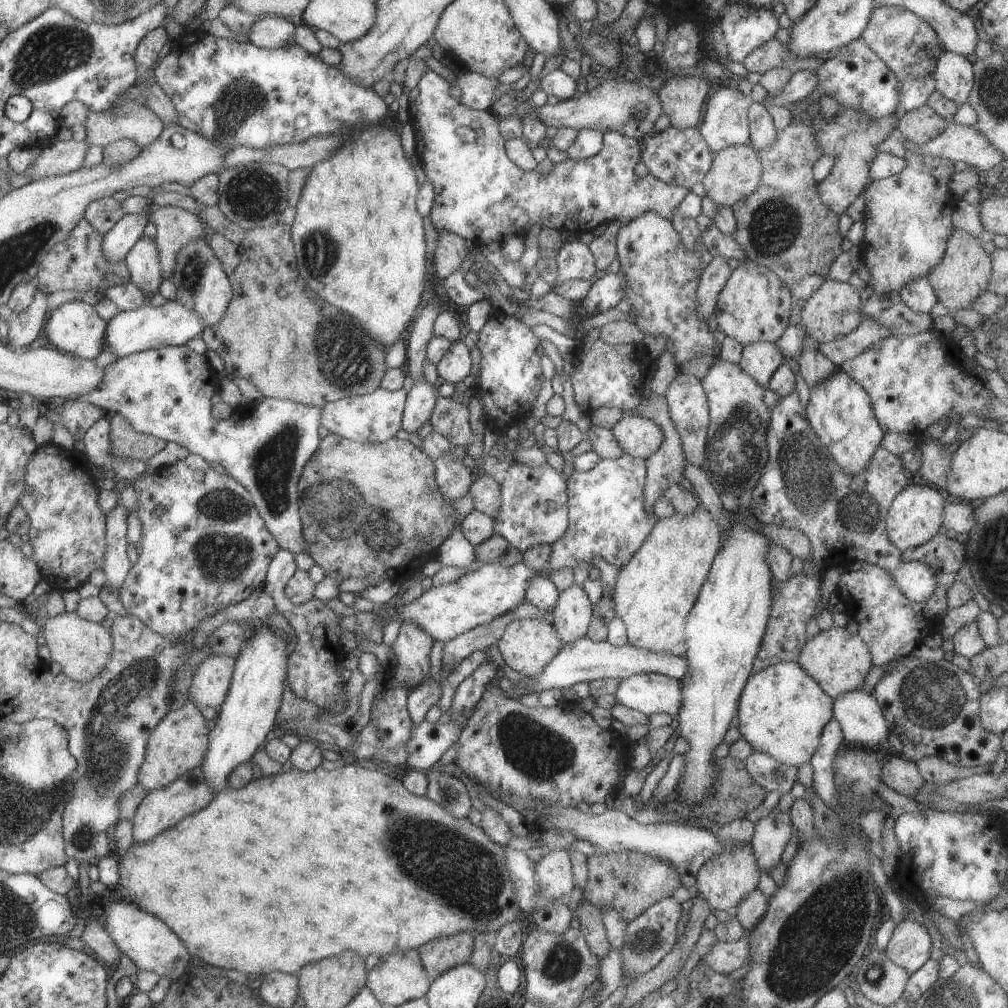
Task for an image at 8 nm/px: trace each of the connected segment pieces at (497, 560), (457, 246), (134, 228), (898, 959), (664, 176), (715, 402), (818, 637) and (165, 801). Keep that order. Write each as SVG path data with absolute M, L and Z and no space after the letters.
M493 533L487 540L473 547L474 555L481 564L493 563L506 567L522 560L522 552L513 548L501 535Z
M439 231L436 249L433 253L435 276L444 279L462 265L472 245L451 231Z
M125 213L104 235L102 235L101 252L106 261L117 263L140 239L147 216L137 213Z
M909 920L900 921L895 925L884 951L893 964L903 968L908 975L915 972L927 959L929 959L931 938L923 925Z
M670 125L661 131L651 130L639 143L640 160L646 166L649 175L658 178L662 183L683 187L688 191L694 184L702 182L715 154L695 127L678 129Z
M717 356L710 364L708 373L700 380L708 402L709 426L706 436L705 456L701 467L710 478L714 489L729 492L739 499L745 492L750 493L762 476L762 470L768 459L766 447L766 428L770 419L770 408L763 402L766 387L758 385L741 367Z
M834 626L806 639L796 662L831 698L861 688L862 680L872 666L869 649L859 635L849 632L846 627Z
M201 767L185 771L171 784L163 788L147 791L131 820L133 842L143 843L151 839L152 836L158 835L161 831L171 828L184 816L192 815L205 808L205 805L209 804L214 796L214 790L206 783Z

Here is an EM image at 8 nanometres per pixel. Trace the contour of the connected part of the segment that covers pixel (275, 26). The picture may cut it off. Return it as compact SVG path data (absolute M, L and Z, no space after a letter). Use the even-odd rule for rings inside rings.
M275 15L256 18L249 27L248 40L264 49L290 47L294 44L295 21Z

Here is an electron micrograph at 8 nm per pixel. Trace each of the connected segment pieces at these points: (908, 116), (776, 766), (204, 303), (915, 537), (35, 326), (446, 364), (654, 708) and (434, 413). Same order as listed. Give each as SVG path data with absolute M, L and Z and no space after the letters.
M921 105L900 116L896 124L896 134L905 141L922 145L943 132L946 120L929 106Z
M752 751L742 763L749 776L766 791L789 792L796 782L797 768L781 764L767 753Z
M207 240L191 241L183 245L176 254L171 279L175 286L175 301L190 311L196 312L205 327L213 326L225 314L226 306L232 297L232 288L223 267L213 254Z
M908 483L908 486L898 492L884 518L886 535L900 551L908 548L915 548L927 542L933 535L939 532L942 524L942 512L944 509L941 494L923 484Z
M36 288L31 304L22 312L6 311L3 319L8 324L8 335L5 344L10 349L18 350L22 346L33 342L43 326L45 312L47 312L46 295Z
M459 338L453 341L436 364L438 382L455 384L471 370L471 356L465 342Z
M645 673L621 679L614 696L617 703L642 712L645 716L667 713L673 717L681 706L682 692L680 680Z
M436 395L428 420L432 430L445 438L456 439L458 445L465 450L472 442L472 432L467 419L467 406L457 403L450 397Z

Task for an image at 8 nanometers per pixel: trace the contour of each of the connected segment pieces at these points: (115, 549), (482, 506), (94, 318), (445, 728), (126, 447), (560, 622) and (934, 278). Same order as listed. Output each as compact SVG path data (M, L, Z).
M119 502L109 512L106 512L106 549L101 568L105 578L103 587L109 587L116 591L131 568L131 563L125 553L125 548L128 545L125 541L127 515L127 510Z
M483 473L470 484L468 493L472 496L474 509L495 520L501 504L498 483Z
M73 300L64 302L47 317L44 334L48 342L64 353L71 353L82 359L97 358L102 352L104 330L106 322L93 310L91 305L83 301Z
M423 720L418 725L414 725L410 730L410 739L405 744L408 750L406 765L408 768L418 768L419 770L431 769L432 764L439 762L442 754L450 750L450 746L459 738L460 732L459 727L451 720L445 724Z
M120 414L108 415L110 446L113 456L123 459L148 460L168 443L151 435L138 433Z
M574 583L562 590L552 608L552 627L562 644L585 637L592 617L592 604L583 588Z
M954 228L948 236L941 262L926 274L937 300L948 310L950 316L961 308L970 308L973 299L986 291L992 268L990 254L981 247L983 240Z

